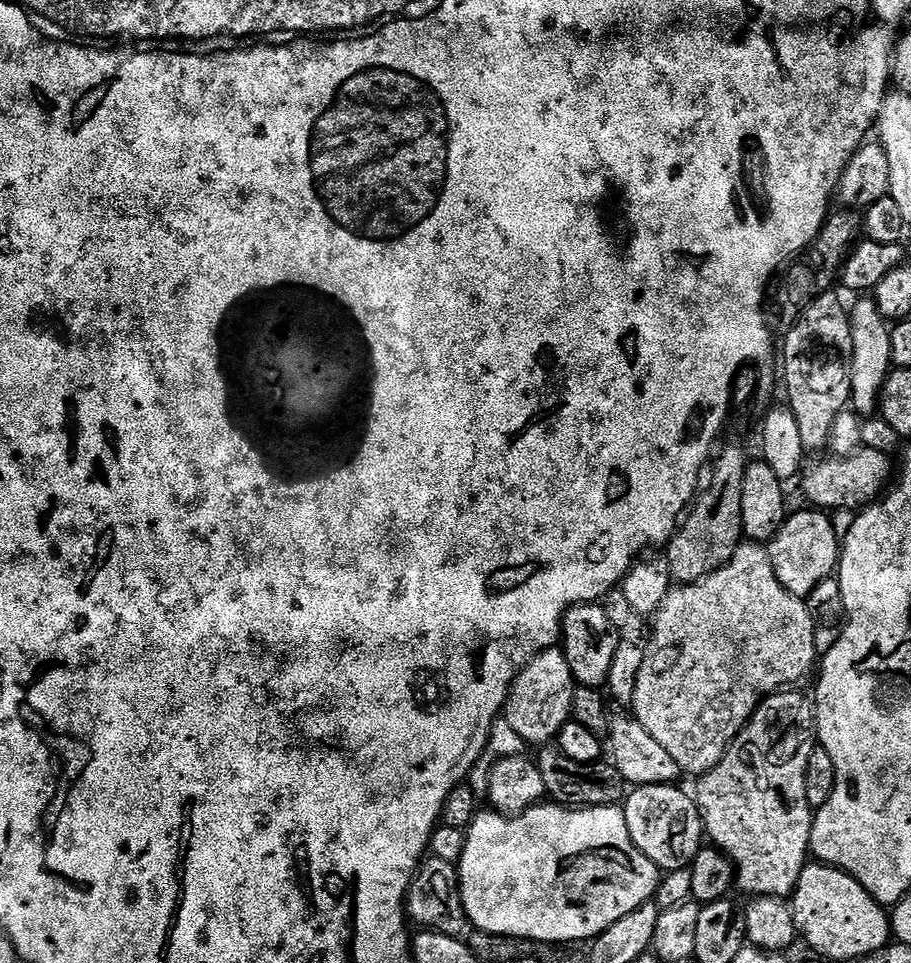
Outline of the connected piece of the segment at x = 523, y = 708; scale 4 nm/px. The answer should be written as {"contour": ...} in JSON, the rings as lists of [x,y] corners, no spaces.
{"contour":[[[559,647],[539,652],[524,669],[516,675],[512,690],[508,693],[506,719],[518,734],[522,734],[525,745],[544,746],[555,741],[562,726],[572,719],[572,707],[576,698],[577,682],[572,677],[570,662],[566,662]]]}

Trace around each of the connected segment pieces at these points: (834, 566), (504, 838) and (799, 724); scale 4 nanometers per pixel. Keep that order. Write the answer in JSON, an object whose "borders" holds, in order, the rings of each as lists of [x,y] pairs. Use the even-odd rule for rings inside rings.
{"borders":[[[[824,510],[807,511],[793,511],[767,545],[778,582],[782,582],[787,592],[801,598],[807,598],[824,580],[833,579],[840,567],[842,551],[842,536],[841,533],[836,533],[836,528],[828,517],[831,515]]],[[[541,802],[516,816],[487,811],[477,811],[466,829],[464,853],[458,865],[464,909],[469,925],[477,928],[477,933],[489,937],[517,936],[540,944],[588,942],[614,926],[618,918],[626,918],[626,914],[655,897],[662,873],[634,846],[630,830],[626,830],[623,807],[570,808],[555,802]]],[[[781,690],[767,696],[764,701],[756,707],[756,712],[748,720],[748,725],[743,728],[735,740],[732,741],[731,748],[725,752],[724,757],[718,761],[709,772],[703,773],[699,777],[700,780],[696,784],[696,792],[694,791],[694,799],[700,816],[704,820],[704,830],[707,839],[711,841],[715,847],[721,852],[725,852],[732,859],[732,864],[736,868],[735,887],[745,892],[745,897],[754,896],[778,896],[781,898],[791,897],[795,892],[800,875],[805,864],[810,860],[810,849],[812,846],[812,817],[814,810],[806,802],[806,766],[810,762],[810,754],[818,746],[818,737],[816,735],[816,705],[811,699],[808,700],[802,693],[796,692],[800,690]]]]}

